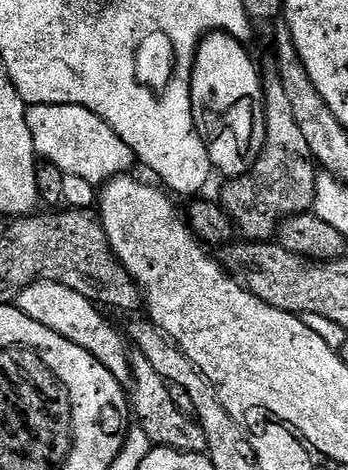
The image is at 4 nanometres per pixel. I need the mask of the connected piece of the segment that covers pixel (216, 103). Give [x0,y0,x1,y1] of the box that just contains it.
[190,33,266,178]

